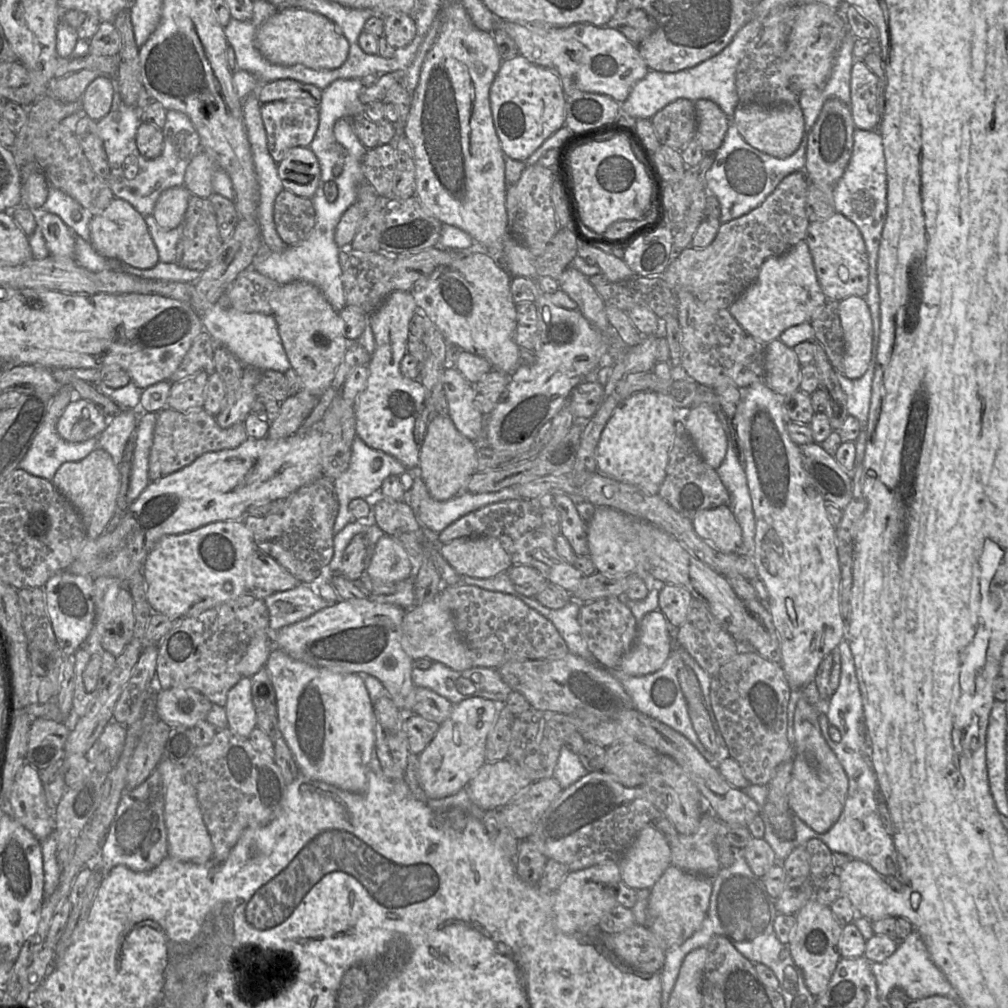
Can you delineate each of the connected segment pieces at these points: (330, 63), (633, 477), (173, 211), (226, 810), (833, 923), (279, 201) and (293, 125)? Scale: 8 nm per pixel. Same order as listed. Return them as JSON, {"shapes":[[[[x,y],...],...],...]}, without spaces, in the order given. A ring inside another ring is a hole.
{"shapes":[[[[299,8],[278,9],[259,27],[255,43],[262,56],[270,63],[283,66],[302,65],[314,70],[339,68],[349,54],[347,39],[332,21],[321,14]]],[[[638,392],[622,401],[602,431],[597,450],[597,471],[622,483],[658,494],[666,477],[675,423],[681,417],[672,399],[659,392]]],[[[184,186],[166,189],[158,198],[152,215],[163,230],[183,224],[191,194]]],[[[228,727],[217,731],[208,745],[197,747],[183,766],[187,782],[195,790],[216,860],[229,856],[244,830],[267,825],[283,807],[286,783],[274,758],[260,753],[249,738],[234,734]]],[[[815,899],[807,901],[796,913],[796,925],[791,933],[788,948],[796,965],[802,970],[804,982],[814,996],[820,996],[830,982],[837,963],[841,959],[839,940],[842,926],[834,917],[829,906]]],[[[284,189],[274,202],[276,230],[288,246],[307,239],[315,225],[316,212],[308,198],[299,197]]],[[[298,100],[262,104],[268,150],[278,164],[294,147],[309,147],[319,125],[319,110]]]]}

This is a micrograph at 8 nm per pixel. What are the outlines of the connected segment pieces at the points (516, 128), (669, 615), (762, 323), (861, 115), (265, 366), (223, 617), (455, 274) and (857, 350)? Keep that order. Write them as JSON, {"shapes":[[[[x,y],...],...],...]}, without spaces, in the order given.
{"shapes":[[[[520,54],[502,61],[490,88],[490,106],[502,151],[513,160],[526,161],[550,136],[565,125],[566,96],[560,77],[553,70],[533,64]]],[[[664,584],[659,593],[659,610],[668,620],[670,627],[679,628],[686,620],[692,594],[683,586]]],[[[801,240],[779,256],[767,258],[757,278],[729,307],[738,324],[754,339],[763,344],[778,339],[791,326],[811,322],[826,303],[814,268],[809,246]]],[[[855,60],[851,70],[850,109],[855,127],[877,130],[885,103],[885,90],[878,77],[865,65]]],[[[223,294],[202,316],[204,330],[213,338],[215,344],[225,346],[240,361],[258,370],[275,370],[285,373],[291,368],[282,345],[278,325],[273,315],[244,313],[234,309],[228,296]]],[[[252,594],[219,604],[198,616],[173,620],[174,627],[158,643],[156,661],[156,680],[163,690],[171,688],[190,688],[204,695],[212,704],[224,707],[228,691],[243,677],[237,670],[249,641],[257,632],[271,633],[269,627],[269,610],[263,599]]],[[[478,252],[455,260],[450,265],[437,267],[425,279],[421,279],[419,282],[417,282],[413,289],[409,292],[412,293],[418,309],[422,310],[423,314],[427,316],[438,327],[445,340],[451,347],[454,347],[455,350],[467,351],[469,353],[483,357],[491,363],[493,369],[502,371],[506,374],[512,374],[520,366],[520,347],[514,341],[517,320],[516,304],[512,298],[512,294],[510,291],[511,279],[512,276],[509,274],[509,272],[491,254],[489,254],[488,252]]],[[[849,296],[839,302],[845,341],[844,375],[861,378],[872,360],[873,323],[864,297]]]]}

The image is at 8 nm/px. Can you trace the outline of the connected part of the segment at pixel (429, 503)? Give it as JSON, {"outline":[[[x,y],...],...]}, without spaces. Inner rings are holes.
{"outline":[[[418,471],[413,472],[413,485],[408,493],[405,492],[405,501],[412,508],[414,515],[421,526],[427,527],[435,533],[440,533],[449,525],[460,519],[461,517],[474,512],[487,505],[502,502],[506,500],[522,499],[517,492],[516,487],[504,488],[497,492],[473,494],[466,490],[462,490],[459,494],[446,501],[437,501],[433,499],[425,486]]]}

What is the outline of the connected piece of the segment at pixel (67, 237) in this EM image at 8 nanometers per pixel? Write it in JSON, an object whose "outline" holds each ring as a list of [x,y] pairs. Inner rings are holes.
{"outline":[[[53,213],[38,214],[38,226],[52,256],[74,257],[75,234]]]}

